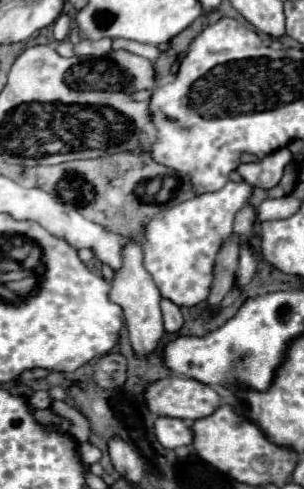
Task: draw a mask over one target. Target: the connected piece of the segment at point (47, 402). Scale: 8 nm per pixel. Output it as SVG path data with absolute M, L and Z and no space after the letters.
M41 390L41 392L35 392L31 398L29 398L29 404L33 408L49 408L51 406L51 398L49 398L49 392Z

